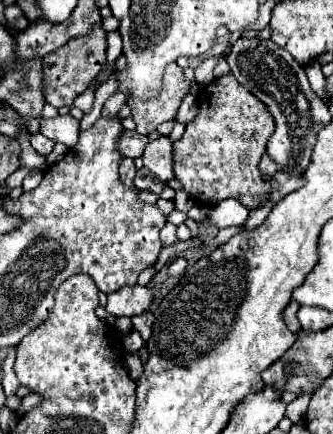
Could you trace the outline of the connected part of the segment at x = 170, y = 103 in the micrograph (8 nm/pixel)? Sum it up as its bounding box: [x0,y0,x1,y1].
[128,63,190,135]

